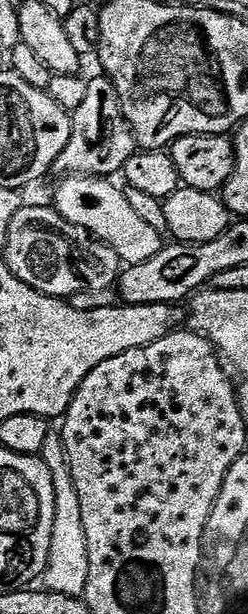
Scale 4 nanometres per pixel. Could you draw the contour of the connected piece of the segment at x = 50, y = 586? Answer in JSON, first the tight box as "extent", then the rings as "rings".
{"extent":[40,434,88,598],"rings":[[[47,434],[44,438],[40,459],[45,462],[54,483],[56,494],[56,506],[54,507],[54,521],[52,522],[52,542],[48,550],[48,562],[46,571],[42,573],[40,580],[45,591],[56,594],[68,594],[79,598],[85,597],[88,586],[88,542],[84,538],[84,518],[80,518],[80,494],[76,494],[76,486],[70,477],[70,467],[66,461],[66,451],[62,445],[62,437],[58,434]]]}

